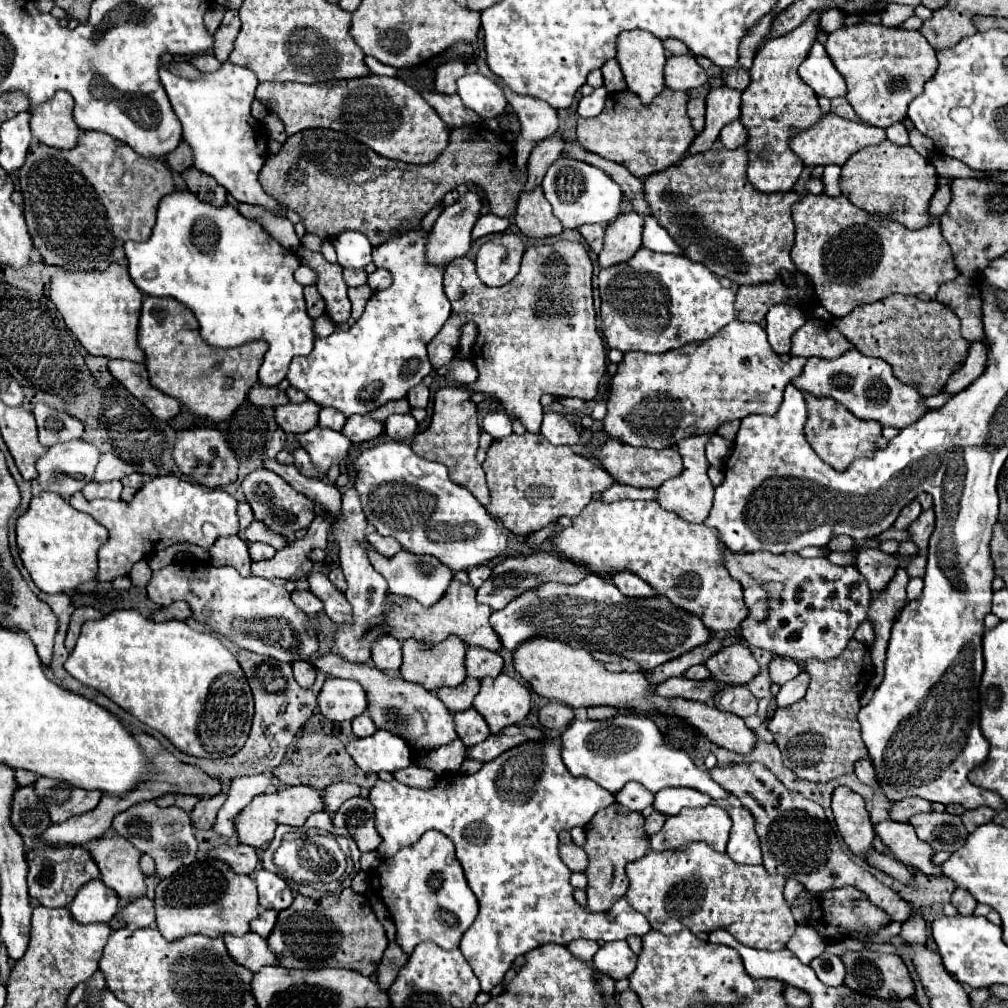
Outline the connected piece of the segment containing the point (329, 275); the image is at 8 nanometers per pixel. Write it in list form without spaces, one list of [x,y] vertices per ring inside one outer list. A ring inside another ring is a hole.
[[[299,248],[297,258],[303,266],[317,272],[317,290],[325,300],[325,314],[339,326],[351,316],[351,302],[347,298],[347,284],[343,284],[343,268],[327,262],[319,252]]]

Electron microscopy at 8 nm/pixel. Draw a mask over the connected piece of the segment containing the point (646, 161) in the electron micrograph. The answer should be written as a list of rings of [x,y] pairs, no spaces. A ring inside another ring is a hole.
[[[669,88],[655,96],[651,104],[643,104],[639,96],[629,90],[609,94],[599,116],[577,120],[577,140],[585,150],[627,166],[629,172],[641,180],[685,158],[693,138],[695,130],[687,116],[687,94]]]

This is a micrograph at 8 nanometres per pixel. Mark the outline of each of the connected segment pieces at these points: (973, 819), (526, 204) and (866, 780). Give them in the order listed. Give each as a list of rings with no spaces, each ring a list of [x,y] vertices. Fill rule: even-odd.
[[[981,806],[981,808],[977,808],[977,810],[965,810],[963,816],[961,816],[961,820],[963,820],[967,832],[973,832],[977,826],[981,826],[981,824],[985,824],[985,822],[991,822],[993,816],[995,816],[995,810],[993,810],[993,808]]]
[[[537,186],[531,192],[521,192],[515,212],[515,224],[517,228],[531,238],[545,238],[561,234],[563,226],[555,218],[551,204],[547,204],[547,198],[543,196],[541,186]]]
[[[863,758],[863,760],[859,760],[859,764],[855,764],[855,774],[857,774],[857,778],[863,784],[867,784],[871,788],[877,788],[879,786],[877,774],[875,774],[875,768],[873,768],[873,762],[869,758]]]

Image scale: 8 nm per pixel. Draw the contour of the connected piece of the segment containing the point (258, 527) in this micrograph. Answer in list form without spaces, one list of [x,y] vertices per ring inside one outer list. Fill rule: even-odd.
[[[253,520],[245,530],[239,532],[239,536],[241,536],[245,542],[265,542],[265,544],[273,546],[275,550],[281,550],[281,548],[285,548],[285,544],[287,544],[287,538],[271,532],[271,528],[267,528],[267,526],[261,524],[259,520]]]

